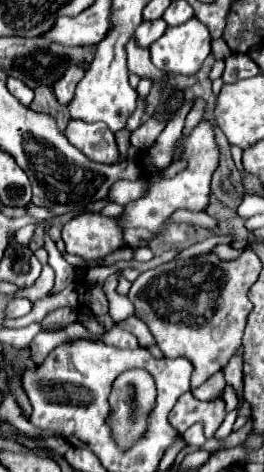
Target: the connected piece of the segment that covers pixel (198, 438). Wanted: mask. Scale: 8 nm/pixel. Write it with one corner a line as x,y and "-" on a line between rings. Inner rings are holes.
192,424
186,432
184,432
188,444
206,444
208,438
204,438
204,432
202,432
202,424

